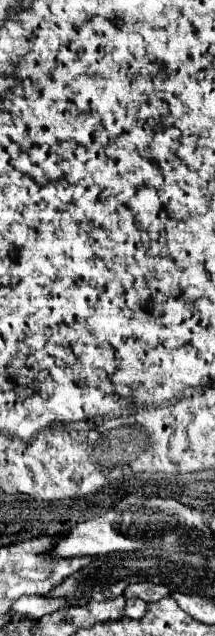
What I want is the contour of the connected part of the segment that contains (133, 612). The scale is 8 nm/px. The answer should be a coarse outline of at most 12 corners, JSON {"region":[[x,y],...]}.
{"region":[[127,600],[125,616],[141,618],[147,610],[147,602]]}

